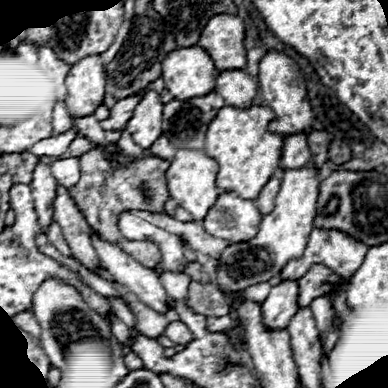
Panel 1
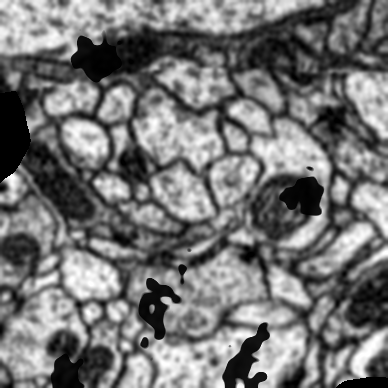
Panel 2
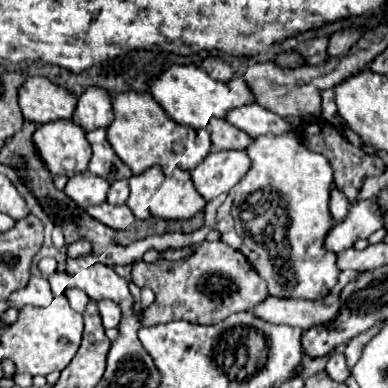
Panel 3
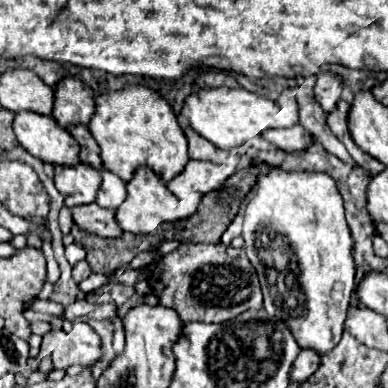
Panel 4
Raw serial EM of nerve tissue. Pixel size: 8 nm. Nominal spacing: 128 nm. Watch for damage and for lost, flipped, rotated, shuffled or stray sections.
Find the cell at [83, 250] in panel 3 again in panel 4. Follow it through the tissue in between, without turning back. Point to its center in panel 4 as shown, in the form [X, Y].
[81, 271]

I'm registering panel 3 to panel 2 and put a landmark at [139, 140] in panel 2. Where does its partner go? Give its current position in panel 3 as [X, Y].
[121, 147]

